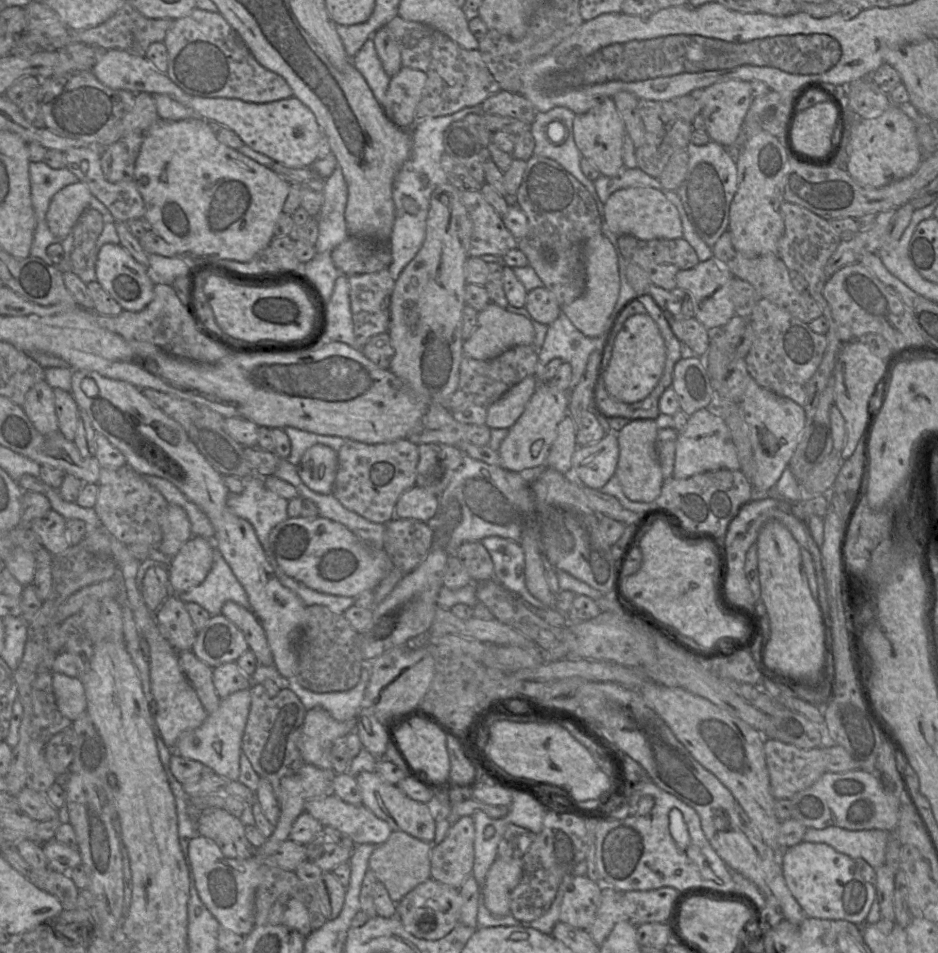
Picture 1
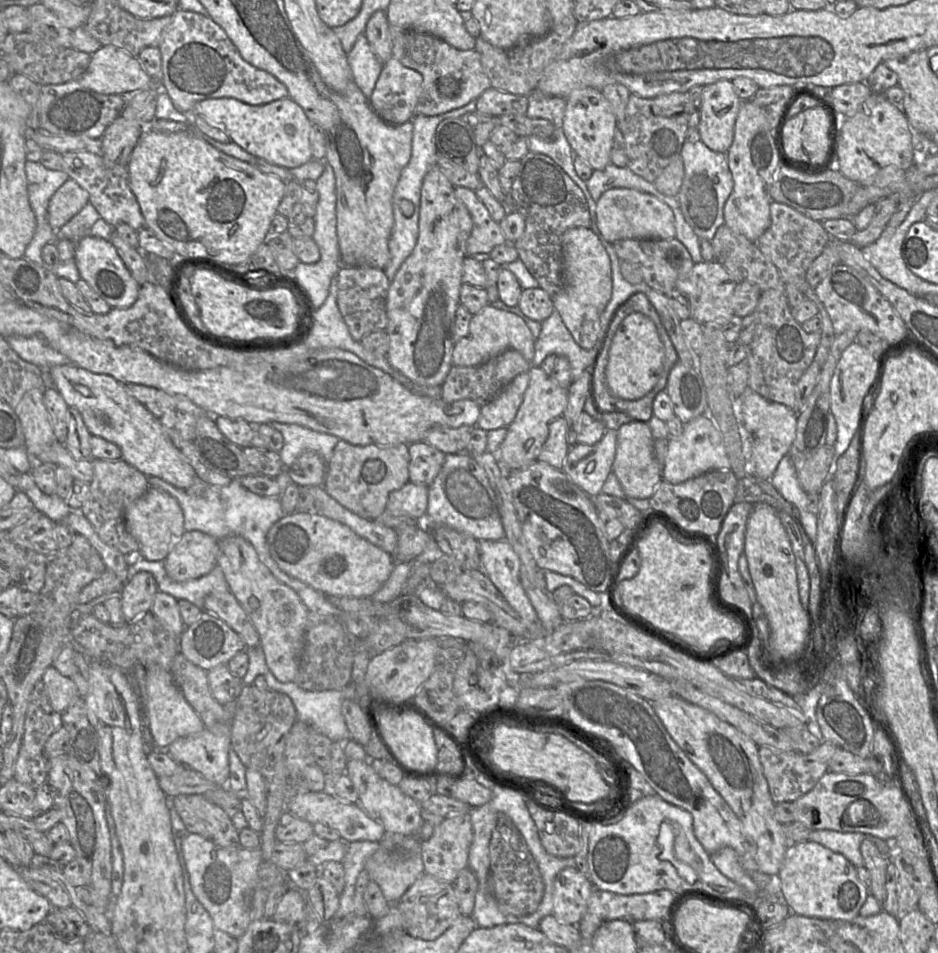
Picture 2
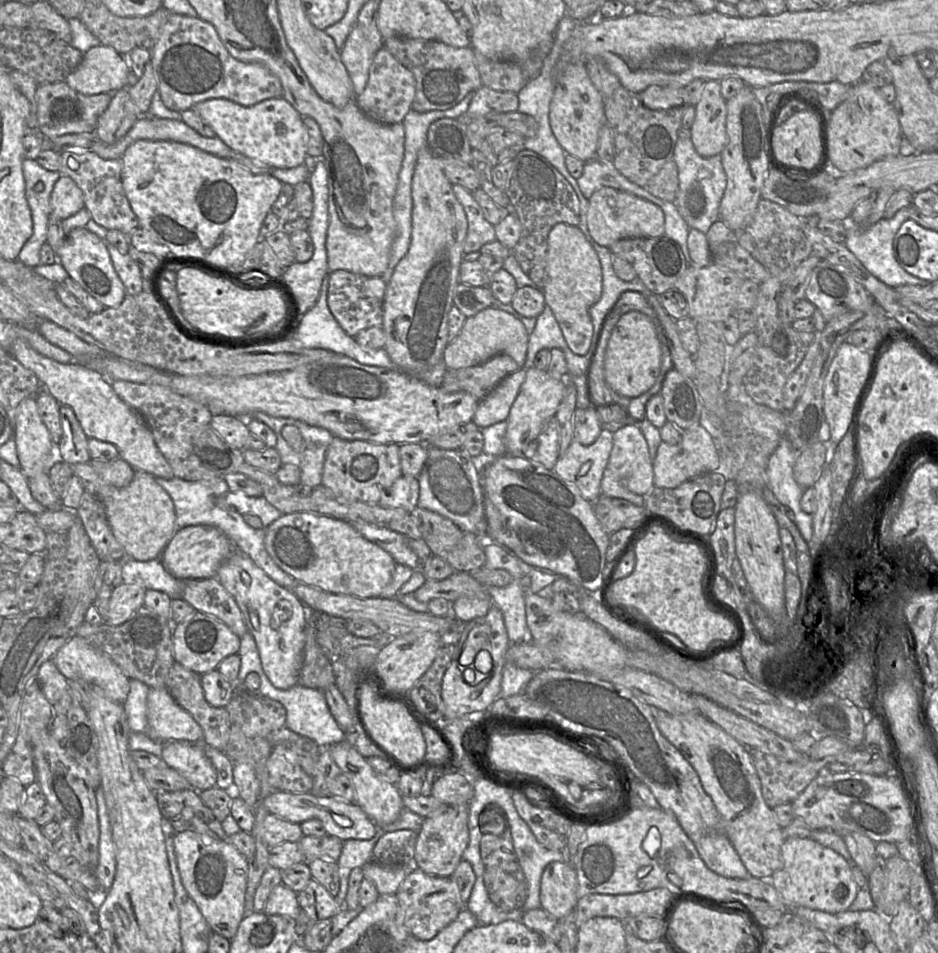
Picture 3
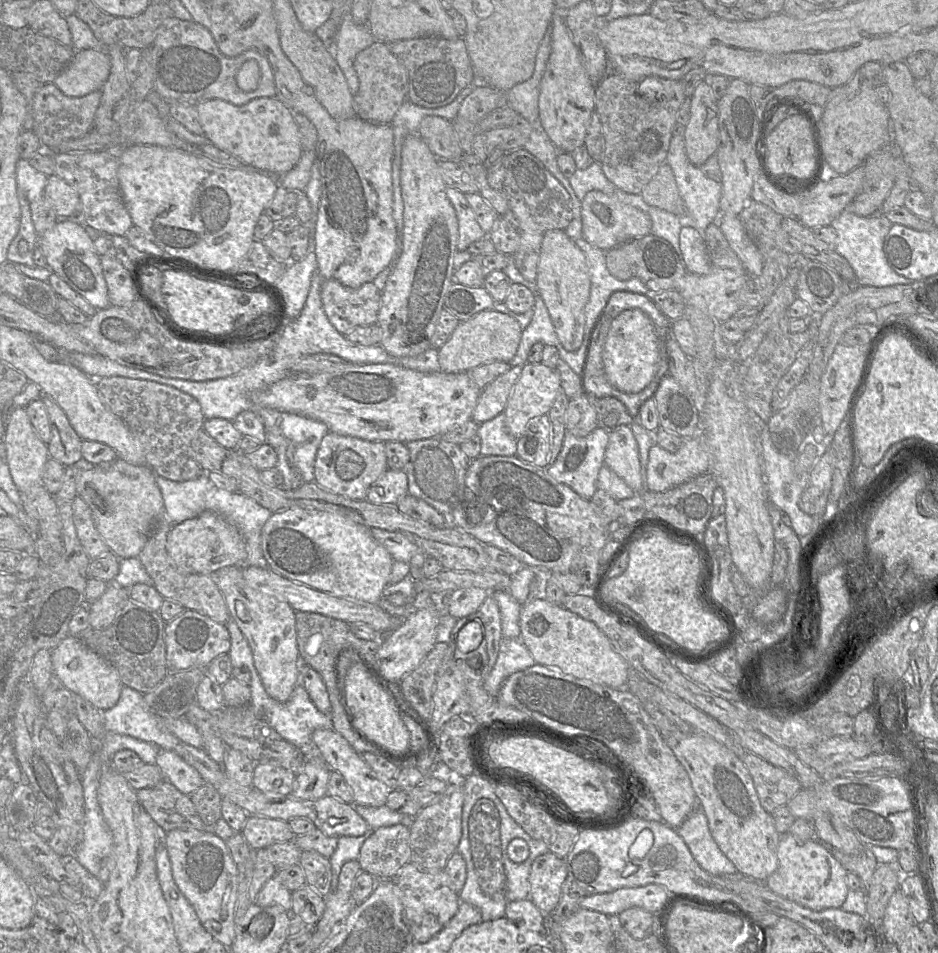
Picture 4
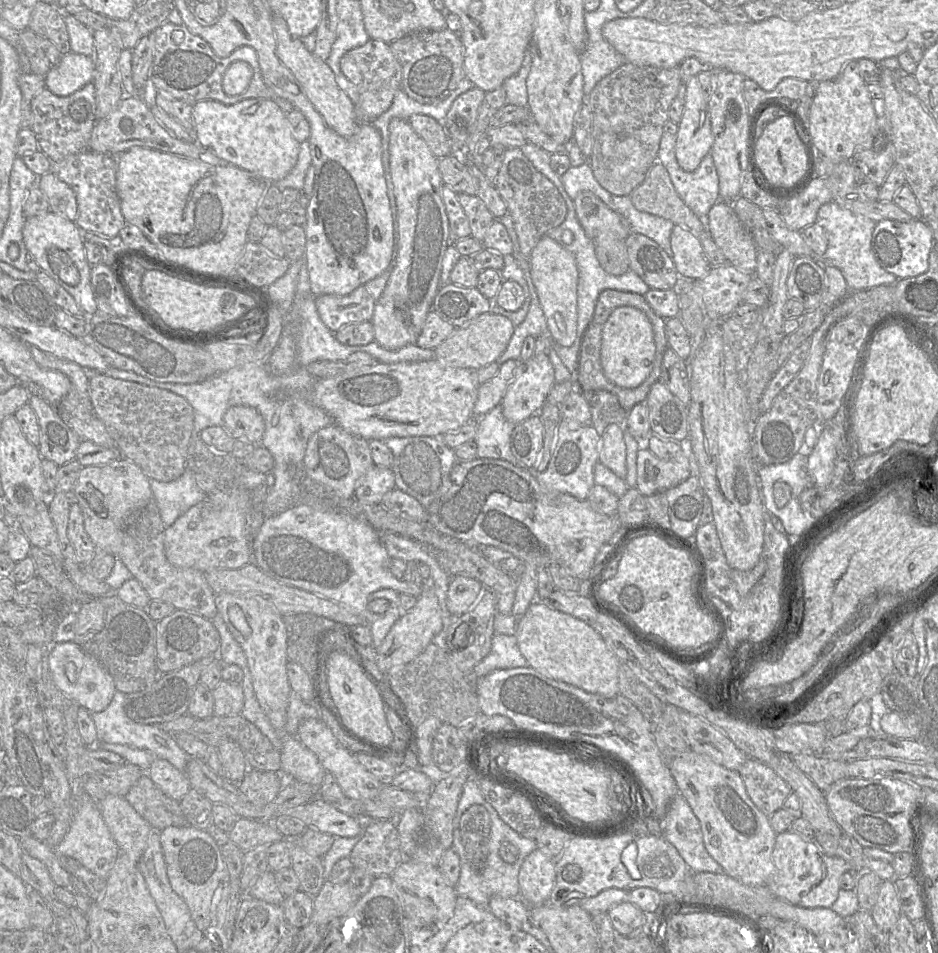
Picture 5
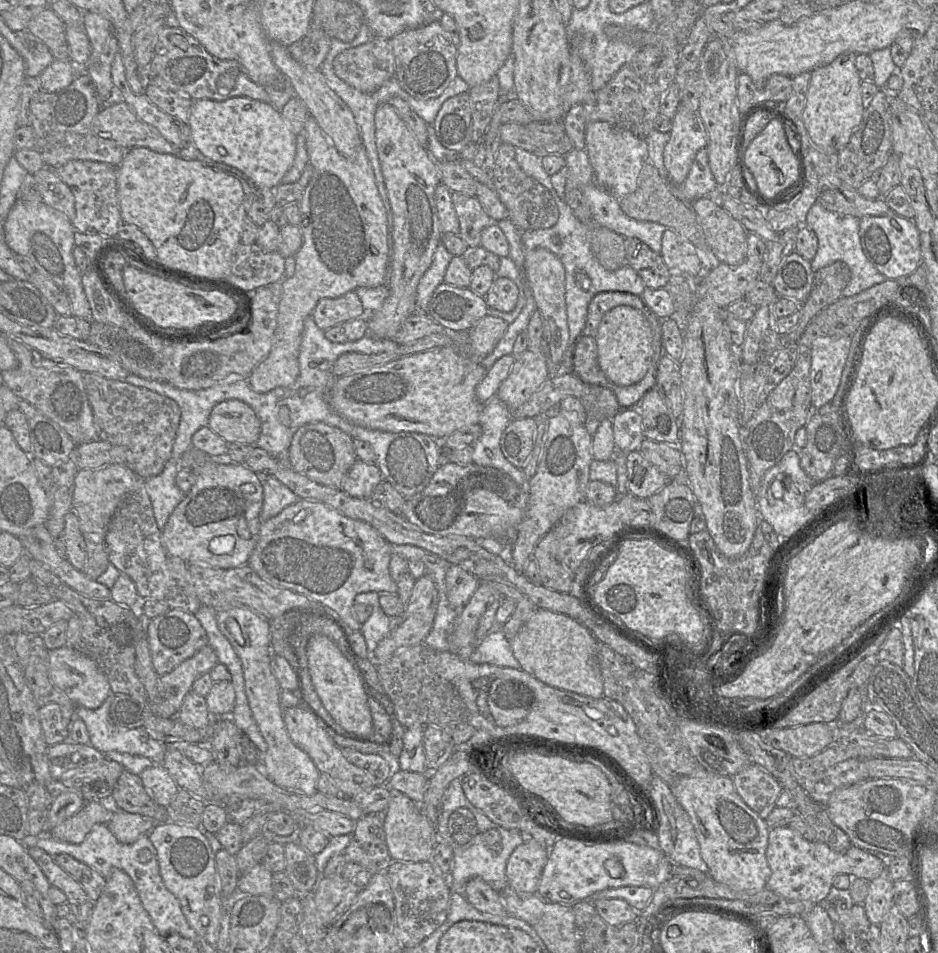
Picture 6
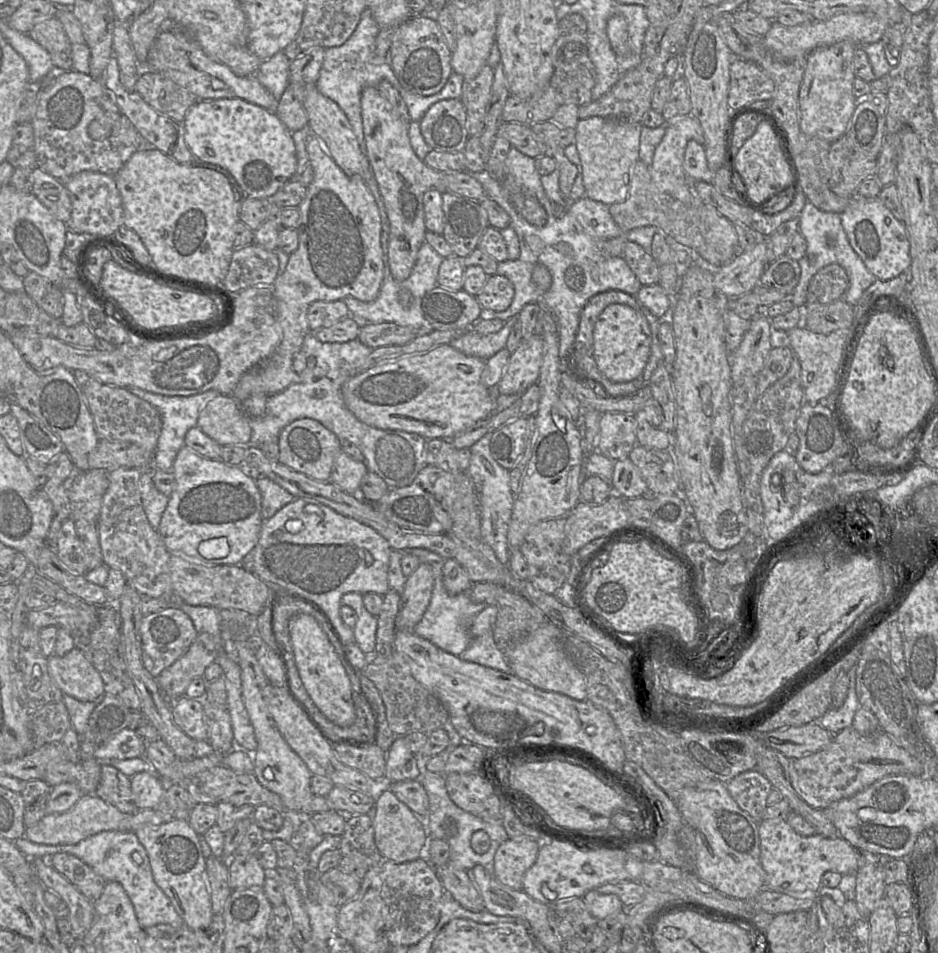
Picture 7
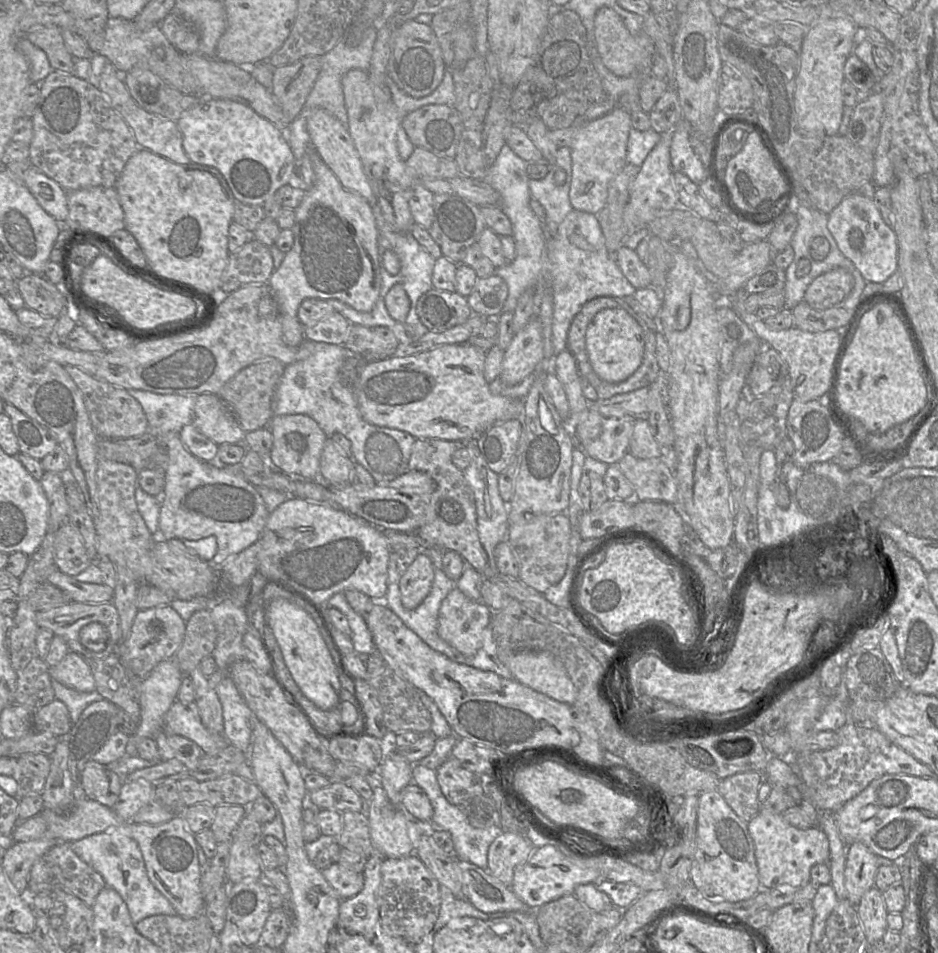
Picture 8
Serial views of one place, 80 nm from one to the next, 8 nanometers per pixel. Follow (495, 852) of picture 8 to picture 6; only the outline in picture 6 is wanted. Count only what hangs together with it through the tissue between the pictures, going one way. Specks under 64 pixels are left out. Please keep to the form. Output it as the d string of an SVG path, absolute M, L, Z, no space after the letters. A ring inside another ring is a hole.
M535 841L519 845L507 860L508 887L517 892L536 894L549 850Z

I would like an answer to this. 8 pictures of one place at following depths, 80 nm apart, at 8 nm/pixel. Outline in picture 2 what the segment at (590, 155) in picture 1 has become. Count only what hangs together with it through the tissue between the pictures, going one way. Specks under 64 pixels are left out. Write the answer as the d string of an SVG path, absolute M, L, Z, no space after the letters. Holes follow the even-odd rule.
M587 87L573 91L566 98L562 129L575 156L583 159L593 170L602 170L610 164L617 118L601 90Z

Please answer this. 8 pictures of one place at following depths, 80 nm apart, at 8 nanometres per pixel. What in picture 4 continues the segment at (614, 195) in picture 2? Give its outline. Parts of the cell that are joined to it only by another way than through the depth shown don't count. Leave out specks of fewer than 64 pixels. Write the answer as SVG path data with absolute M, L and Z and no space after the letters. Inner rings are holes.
M598 190L588 192L581 200L581 219L586 240L603 251L617 247L630 239L649 235L652 226L647 213Z

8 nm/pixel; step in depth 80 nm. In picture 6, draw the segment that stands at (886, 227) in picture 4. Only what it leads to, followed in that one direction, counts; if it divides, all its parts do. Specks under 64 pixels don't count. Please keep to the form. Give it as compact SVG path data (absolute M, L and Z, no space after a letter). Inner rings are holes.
M815 203L809 210L805 227L812 230L818 238L818 249L810 261L811 268L817 272L834 262L846 264L850 270L850 281L842 291L842 297L852 297L860 292L887 280L866 257L859 237L860 219L851 215L838 214Z

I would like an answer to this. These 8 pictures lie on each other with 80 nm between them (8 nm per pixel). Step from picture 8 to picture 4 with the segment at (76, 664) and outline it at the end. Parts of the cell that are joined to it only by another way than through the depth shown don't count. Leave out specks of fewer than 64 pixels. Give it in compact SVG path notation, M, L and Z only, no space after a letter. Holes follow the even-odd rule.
M69 636L64 639L55 649L50 651L54 677L74 694L83 697L95 708L106 711L114 707L121 695L124 687L118 670L106 659L87 647L78 637Z

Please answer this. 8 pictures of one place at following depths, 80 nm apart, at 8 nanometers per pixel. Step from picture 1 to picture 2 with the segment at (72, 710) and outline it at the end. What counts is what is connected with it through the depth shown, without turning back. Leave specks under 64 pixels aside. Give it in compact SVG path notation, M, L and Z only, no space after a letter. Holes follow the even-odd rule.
M54 666L46 669L41 680L45 684L52 707L60 714L74 698L80 696L75 682L59 673Z

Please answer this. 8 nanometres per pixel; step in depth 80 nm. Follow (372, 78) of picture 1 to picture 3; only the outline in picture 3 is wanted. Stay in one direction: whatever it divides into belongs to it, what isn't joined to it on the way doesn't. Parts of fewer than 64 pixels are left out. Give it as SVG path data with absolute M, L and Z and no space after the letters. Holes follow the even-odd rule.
M357 25L353 27L340 50L340 57L348 71L356 96L363 92L367 84L374 55L375 49L363 31Z

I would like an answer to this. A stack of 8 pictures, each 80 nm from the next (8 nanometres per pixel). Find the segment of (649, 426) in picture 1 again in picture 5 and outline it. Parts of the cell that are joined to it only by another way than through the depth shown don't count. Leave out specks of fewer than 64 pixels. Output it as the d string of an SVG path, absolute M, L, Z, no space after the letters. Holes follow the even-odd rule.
M611 424L601 434L599 462L625 479L627 465L623 424Z

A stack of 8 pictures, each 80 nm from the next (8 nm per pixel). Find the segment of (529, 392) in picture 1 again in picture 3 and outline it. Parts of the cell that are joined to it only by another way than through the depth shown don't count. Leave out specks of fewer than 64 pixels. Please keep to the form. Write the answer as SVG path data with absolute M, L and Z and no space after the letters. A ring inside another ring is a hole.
M520 368L504 378L487 396L478 401L473 422L479 429L506 421L521 385L526 377L525 368Z

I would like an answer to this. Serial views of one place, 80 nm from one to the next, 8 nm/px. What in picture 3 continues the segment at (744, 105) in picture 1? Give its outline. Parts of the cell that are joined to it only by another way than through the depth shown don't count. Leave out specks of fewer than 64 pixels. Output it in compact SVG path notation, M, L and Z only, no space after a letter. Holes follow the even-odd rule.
M705 81L695 107L695 120L691 125L690 139L696 152L705 158L721 154L728 143L726 132L727 100L721 94L720 81Z

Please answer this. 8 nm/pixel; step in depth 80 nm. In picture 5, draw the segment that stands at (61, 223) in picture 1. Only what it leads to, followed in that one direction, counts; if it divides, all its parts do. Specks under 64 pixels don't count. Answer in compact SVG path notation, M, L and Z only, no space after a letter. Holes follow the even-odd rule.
M47 172L38 177L39 187L45 194L50 210L71 221L78 216L78 205L75 192L53 172Z

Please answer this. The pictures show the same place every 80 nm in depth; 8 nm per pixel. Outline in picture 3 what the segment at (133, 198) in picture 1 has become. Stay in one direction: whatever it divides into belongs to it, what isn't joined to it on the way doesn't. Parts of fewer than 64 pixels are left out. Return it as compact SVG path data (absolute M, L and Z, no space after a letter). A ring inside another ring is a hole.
M90 150L60 153L59 172L70 177L82 190L84 207L90 212L91 219L107 230L117 229L130 234L139 222L123 189L121 169L119 159L104 159Z

